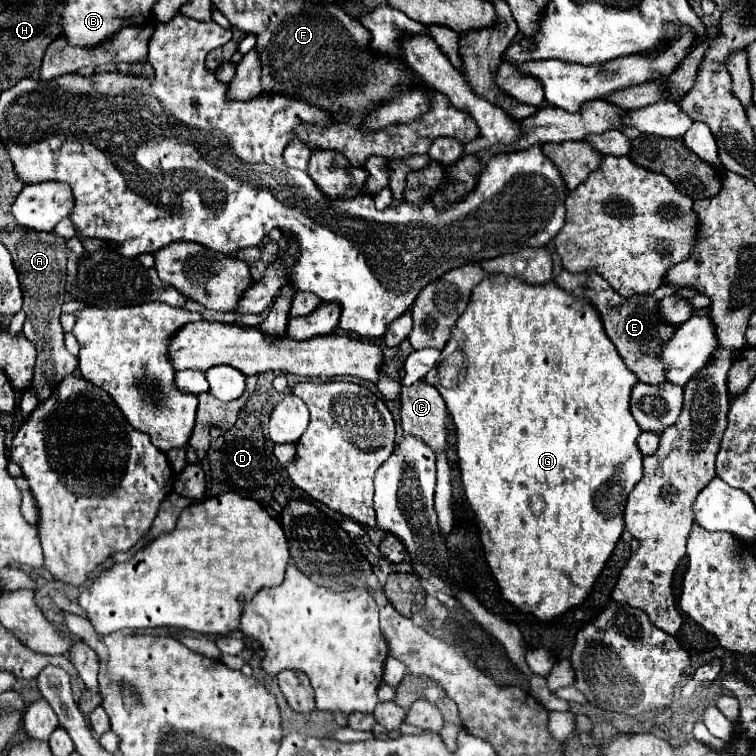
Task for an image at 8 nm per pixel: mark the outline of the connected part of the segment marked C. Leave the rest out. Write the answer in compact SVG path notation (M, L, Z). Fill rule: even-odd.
M427 381L401 387L401 425L405 433L421 437L431 449L445 449L447 407L439 391Z

